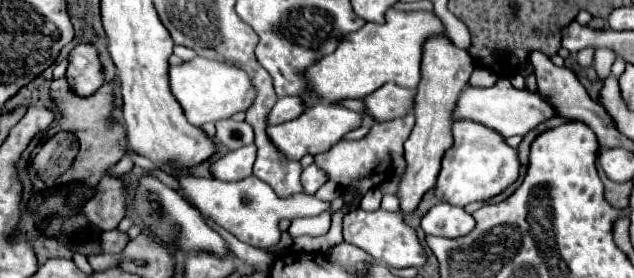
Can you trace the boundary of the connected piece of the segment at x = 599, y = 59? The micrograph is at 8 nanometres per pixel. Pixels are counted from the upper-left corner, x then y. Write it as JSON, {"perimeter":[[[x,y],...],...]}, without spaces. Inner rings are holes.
{"perimeter":[[[598,47],[596,55],[594,55],[594,69],[598,73],[600,79],[606,79],[610,75],[610,67],[612,63],[616,61],[616,53],[612,49],[606,49],[606,47]]]}

